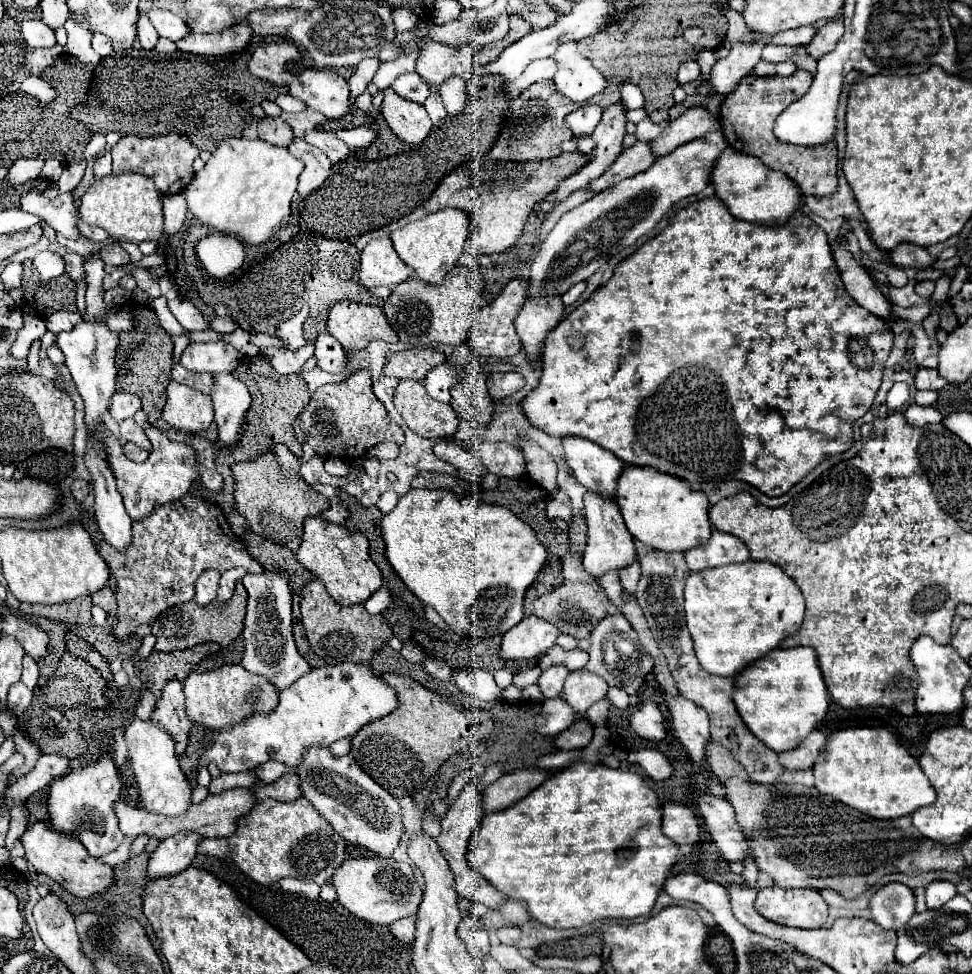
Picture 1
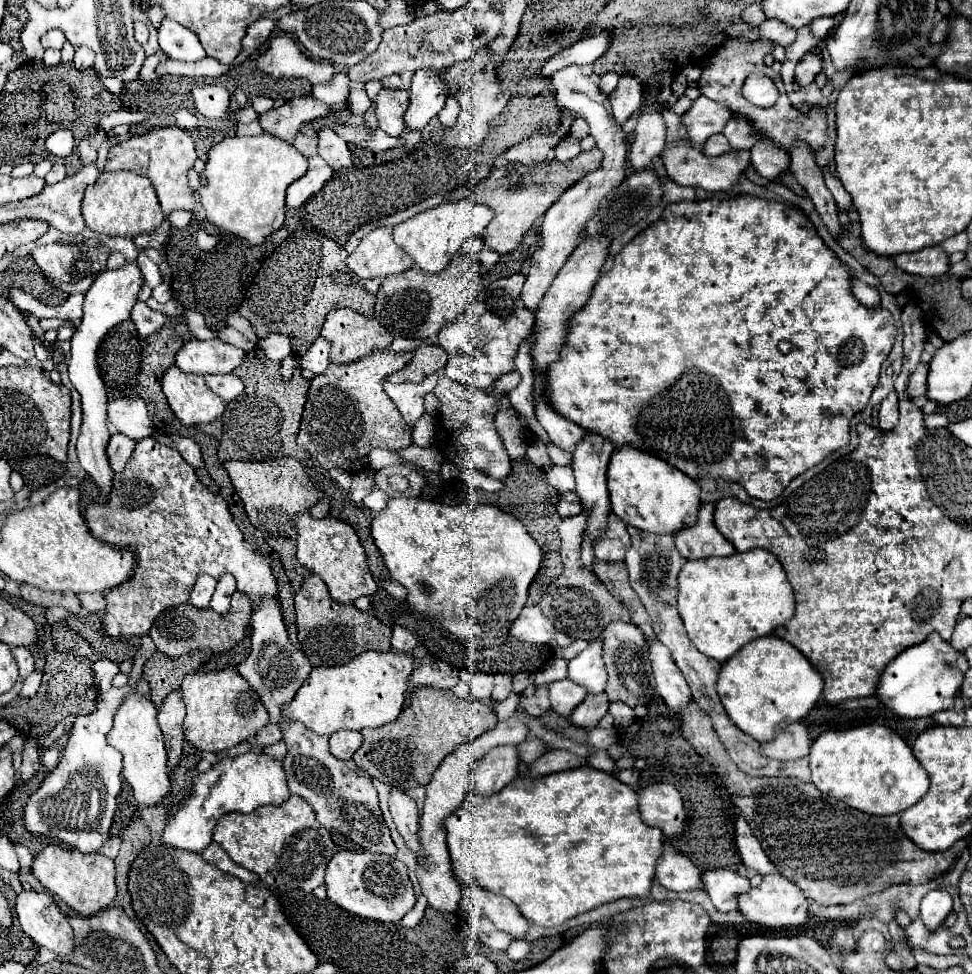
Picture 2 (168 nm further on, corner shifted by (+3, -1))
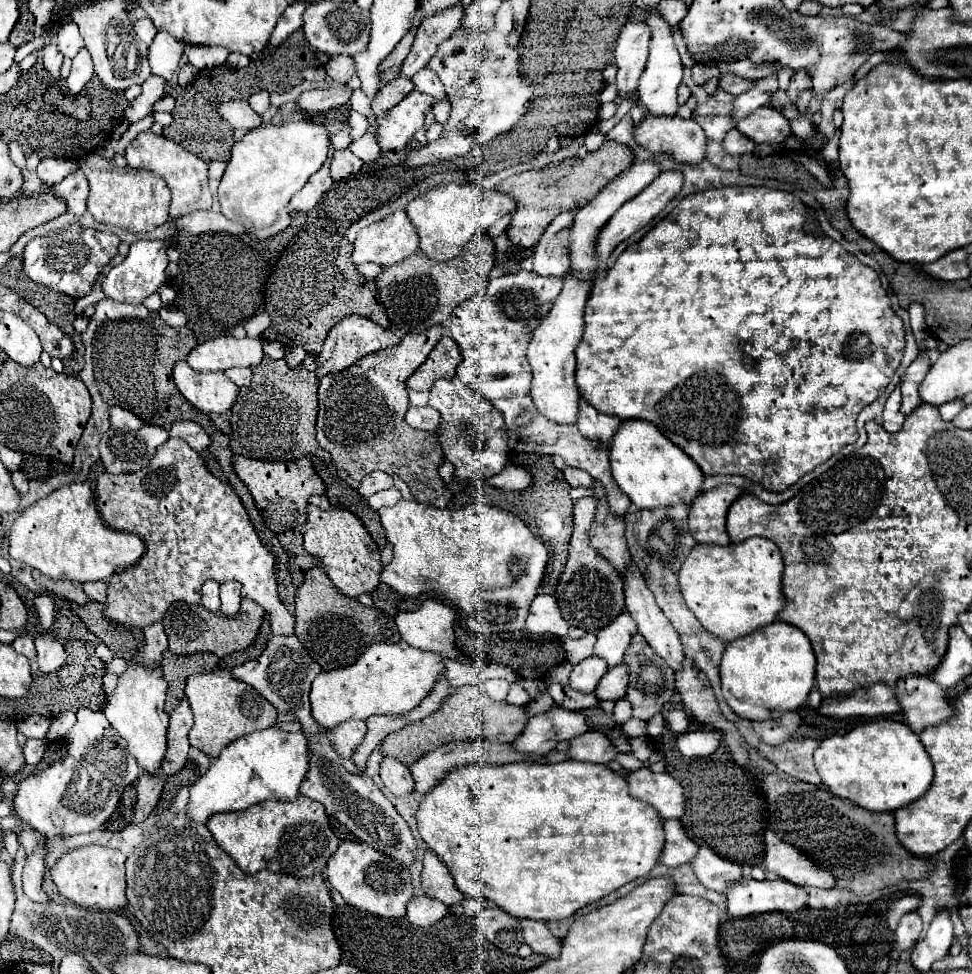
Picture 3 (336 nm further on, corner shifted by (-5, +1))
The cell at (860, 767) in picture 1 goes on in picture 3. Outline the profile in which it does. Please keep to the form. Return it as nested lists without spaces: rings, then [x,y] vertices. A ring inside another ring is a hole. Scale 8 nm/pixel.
[[[881,719],[881,721],[869,721],[861,723],[855,729],[851,729],[845,735],[831,735],[825,737],[815,751],[815,767],[821,777],[821,783],[831,789],[833,795],[849,799],[857,803],[863,809],[869,811],[895,811],[899,807],[905,807],[907,803],[915,801],[923,793],[927,793],[931,781],[933,781],[933,765],[931,757],[925,751],[923,743],[919,737],[903,723],[891,721],[891,719]]]

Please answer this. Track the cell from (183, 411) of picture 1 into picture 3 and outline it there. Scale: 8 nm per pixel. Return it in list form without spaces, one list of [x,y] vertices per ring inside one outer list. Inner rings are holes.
[[[187,361],[175,363],[173,379],[181,395],[203,413],[229,411],[239,391],[239,387],[235,387],[235,383],[223,371],[195,371]]]

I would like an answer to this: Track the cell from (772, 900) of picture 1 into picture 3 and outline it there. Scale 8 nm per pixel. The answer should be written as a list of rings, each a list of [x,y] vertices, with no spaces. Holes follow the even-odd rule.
[[[741,877],[725,889],[727,913],[731,917],[749,917],[759,913],[795,913],[805,907],[807,893],[781,879],[755,881],[753,877]]]

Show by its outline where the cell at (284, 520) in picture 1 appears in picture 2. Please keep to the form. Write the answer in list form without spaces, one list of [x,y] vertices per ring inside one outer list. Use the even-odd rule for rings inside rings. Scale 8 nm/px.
[[[279,457],[271,461],[229,459],[223,463],[223,467],[229,473],[231,483],[243,501],[251,525],[255,525],[259,531],[267,533],[269,537],[295,539],[297,513],[307,513],[319,499],[323,499],[323,493],[311,483],[303,465],[293,457]]]

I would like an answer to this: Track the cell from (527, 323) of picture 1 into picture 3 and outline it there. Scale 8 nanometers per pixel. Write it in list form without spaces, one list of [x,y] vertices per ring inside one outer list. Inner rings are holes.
[[[567,211],[551,221],[533,251],[533,271],[543,277],[563,277],[567,273],[567,243],[575,211]]]

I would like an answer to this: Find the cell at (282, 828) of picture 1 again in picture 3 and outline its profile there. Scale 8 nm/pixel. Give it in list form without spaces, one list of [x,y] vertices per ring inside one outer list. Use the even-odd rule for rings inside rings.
[[[299,795],[291,803],[263,801],[261,805],[251,805],[243,811],[211,815],[207,829],[217,845],[231,855],[231,859],[245,873],[271,869],[275,873],[307,877],[315,871],[323,871],[327,859],[337,847],[337,837],[329,829],[323,805],[305,795]]]

